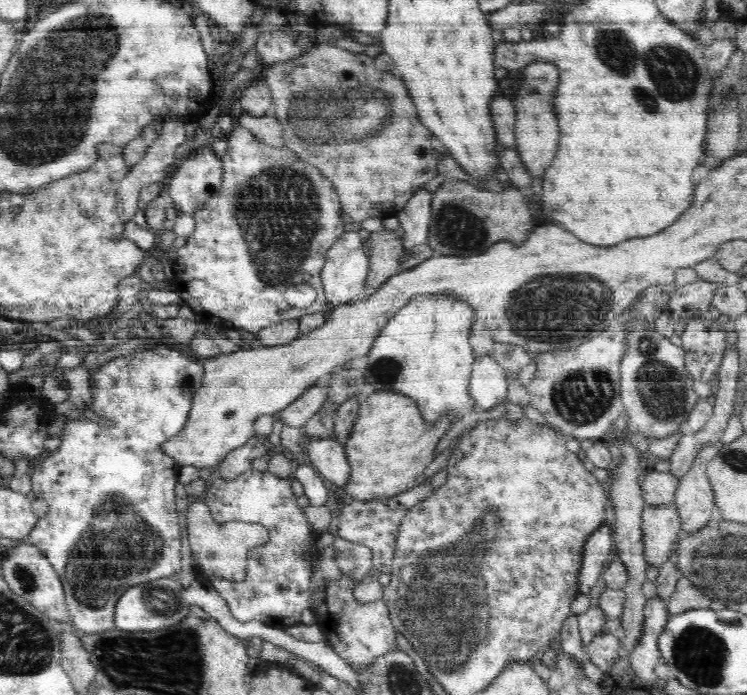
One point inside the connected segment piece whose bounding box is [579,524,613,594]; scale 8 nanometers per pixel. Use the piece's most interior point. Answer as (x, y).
(597, 546)

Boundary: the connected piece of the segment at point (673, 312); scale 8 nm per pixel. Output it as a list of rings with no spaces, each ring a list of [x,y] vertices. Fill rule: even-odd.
[[[702,279],[676,286],[668,299],[667,311],[674,321],[682,324],[688,324],[694,318],[707,318],[710,316],[713,294],[718,287],[717,283]]]

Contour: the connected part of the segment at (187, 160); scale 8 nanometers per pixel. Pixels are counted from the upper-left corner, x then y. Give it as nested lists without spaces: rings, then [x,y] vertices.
[[[209,144],[197,147],[181,161],[169,184],[165,186],[168,196],[172,198],[174,207],[179,213],[187,212],[193,215],[206,204],[206,200],[210,200],[210,197],[220,190],[223,179],[222,165],[223,162],[211,151]]]

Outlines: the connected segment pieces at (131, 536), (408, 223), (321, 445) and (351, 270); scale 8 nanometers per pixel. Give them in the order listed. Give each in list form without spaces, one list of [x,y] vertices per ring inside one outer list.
[[[156,345],[153,349],[114,358],[90,376],[88,391],[92,394],[89,409],[111,420],[112,426],[102,426],[81,414],[63,420],[61,442],[56,452],[48,452],[31,465],[31,491],[47,502],[49,511],[37,520],[24,542],[33,544],[61,577],[70,623],[82,634],[114,629],[115,604],[126,590],[137,584],[175,577],[181,568],[182,538],[174,488],[182,467],[162,451],[162,444],[186,426],[203,376],[201,358],[189,357],[167,345]]]
[[[422,188],[396,214],[400,222],[399,229],[403,230],[403,247],[405,249],[411,249],[418,244],[427,242],[432,197],[433,194],[430,191]]]
[[[307,436],[304,441],[305,453],[308,460],[319,476],[329,480],[339,488],[350,482],[352,469],[342,443],[328,438]]]
[[[357,231],[344,233],[326,252],[321,270],[321,283],[328,304],[328,311],[333,307],[356,301],[366,290],[366,276],[369,272],[369,255],[364,247],[364,238]]]

